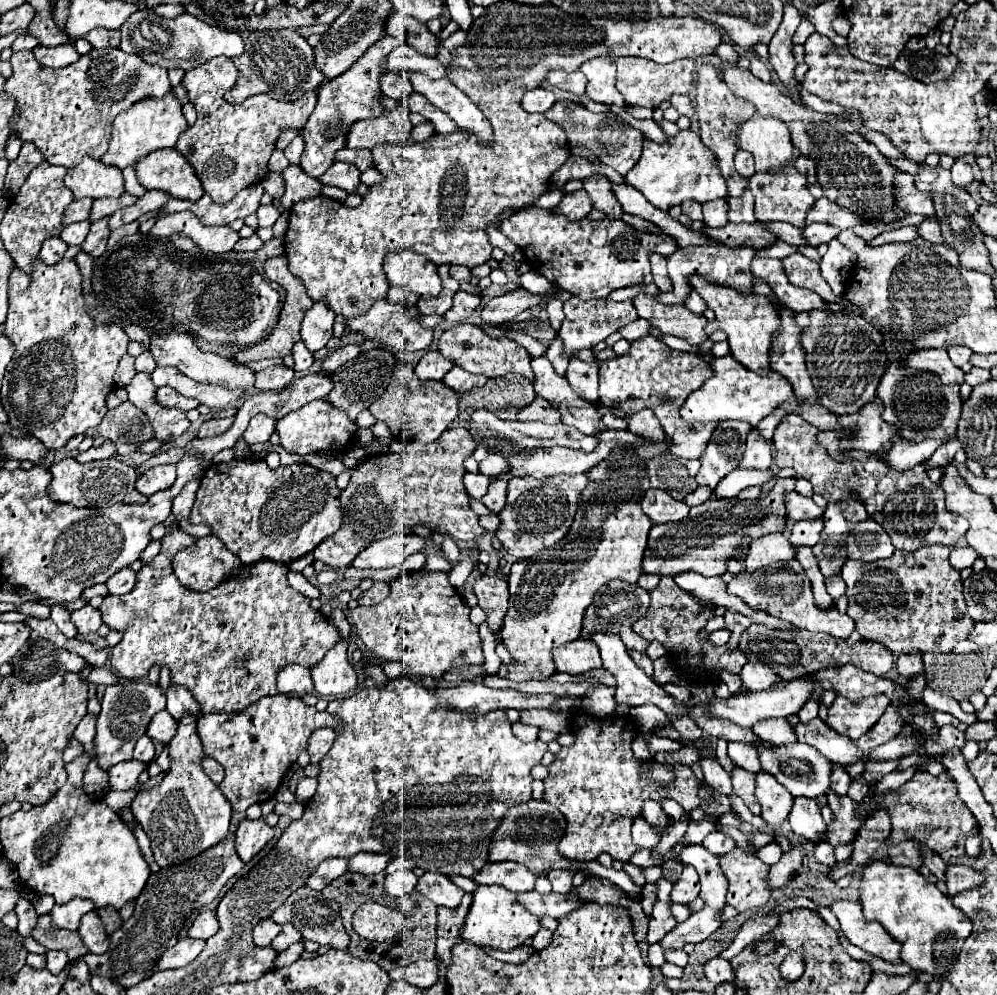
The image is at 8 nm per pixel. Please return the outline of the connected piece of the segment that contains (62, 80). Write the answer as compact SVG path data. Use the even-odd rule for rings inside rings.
M92 49L88 55L82 55L76 63L62 69L42 67L32 51L18 51L10 59L12 75L4 83L4 93L8 93L14 101L14 115L8 123L10 135L20 141L32 141L48 163L62 167L76 167L84 155L100 159L112 137L112 121L114 117L134 105L134 101L142 101L144 97L164 97L170 91L168 73L162 67L148 65L138 55L128 55L122 49Z

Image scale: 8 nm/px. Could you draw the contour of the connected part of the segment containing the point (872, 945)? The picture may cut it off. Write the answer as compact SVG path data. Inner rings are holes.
M832 901L830 911L840 921L840 927L850 943L890 963L900 961L900 943L896 943L880 923L864 921L862 907L856 901Z

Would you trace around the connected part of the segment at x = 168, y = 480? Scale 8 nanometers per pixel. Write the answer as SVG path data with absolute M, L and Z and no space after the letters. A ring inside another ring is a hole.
M158 465L150 471L146 471L142 477L136 481L136 491L144 495L152 495L160 489L170 487L176 481L176 467L174 465Z

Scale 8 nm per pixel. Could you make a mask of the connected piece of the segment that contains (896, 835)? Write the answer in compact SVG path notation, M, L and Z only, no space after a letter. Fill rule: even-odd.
M916 773L908 783L904 783L898 791L892 791L886 795L886 799L880 803L880 807L888 807L892 815L892 833L888 837L890 843L900 843L904 837L914 837L924 841L930 849L942 855L946 865L956 865L962 855L956 855L956 851L964 851L960 841L964 841L970 835L978 835L978 823L974 821L970 809L960 801L956 793L956 781L948 777L948 773L942 773L938 777L932 777L930 773Z

